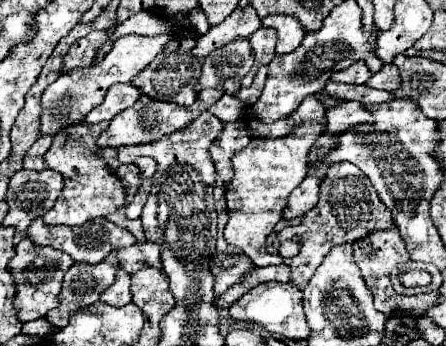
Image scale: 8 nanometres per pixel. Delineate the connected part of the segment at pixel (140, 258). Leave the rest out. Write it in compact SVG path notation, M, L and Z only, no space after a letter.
M146 241L146 243L136 243L128 249L120 249L118 261L120 261L120 267L124 267L128 273L136 273L142 267L162 269L160 245Z

